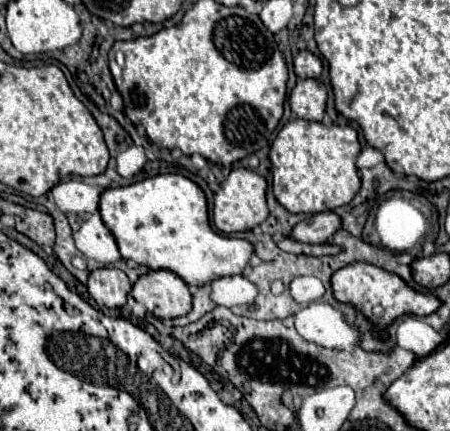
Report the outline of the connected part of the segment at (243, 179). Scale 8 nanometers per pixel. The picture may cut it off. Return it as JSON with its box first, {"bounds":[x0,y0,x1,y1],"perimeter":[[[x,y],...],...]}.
{"bounds":[213,167,269,233],"perimeter":[[[237,167],[233,169],[227,179],[221,183],[217,195],[215,195],[215,205],[213,205],[213,221],[215,227],[225,233],[243,233],[251,231],[255,225],[261,225],[269,211],[267,211],[267,201],[265,201],[265,191],[267,191],[267,181],[263,175],[259,175],[253,169],[247,167]]]}

